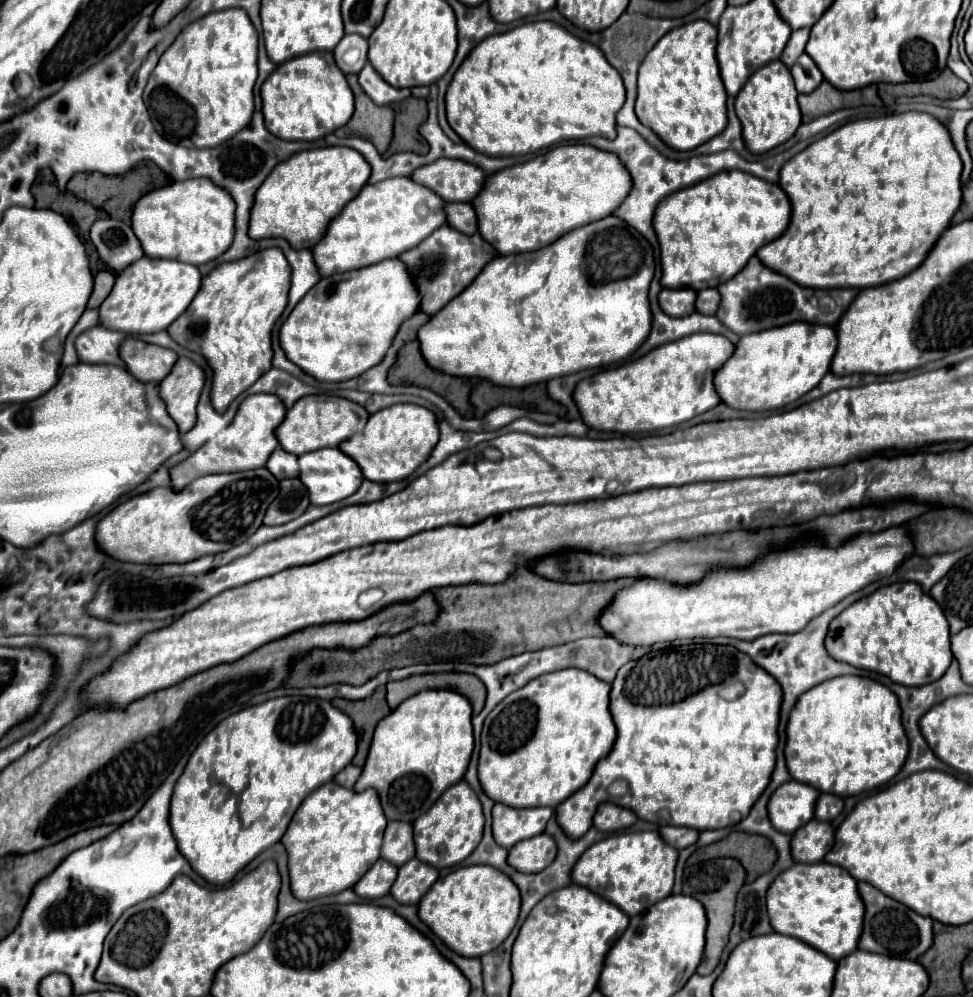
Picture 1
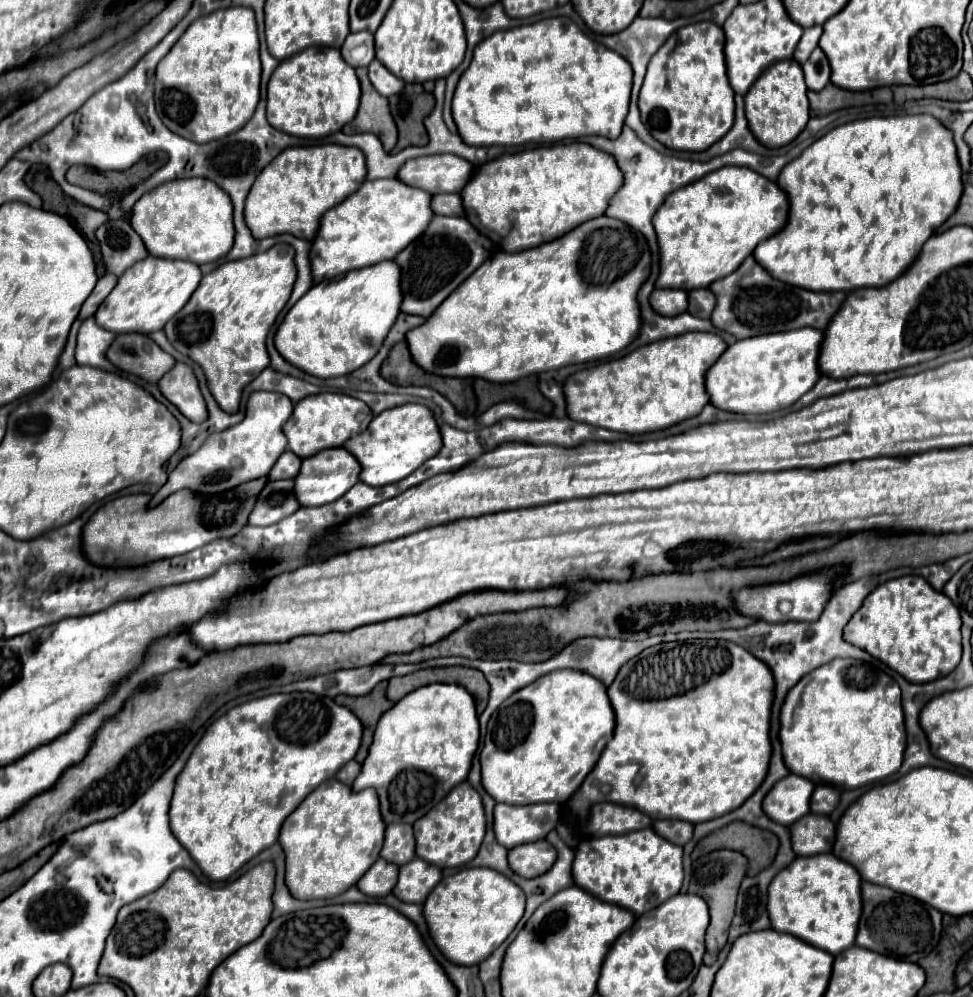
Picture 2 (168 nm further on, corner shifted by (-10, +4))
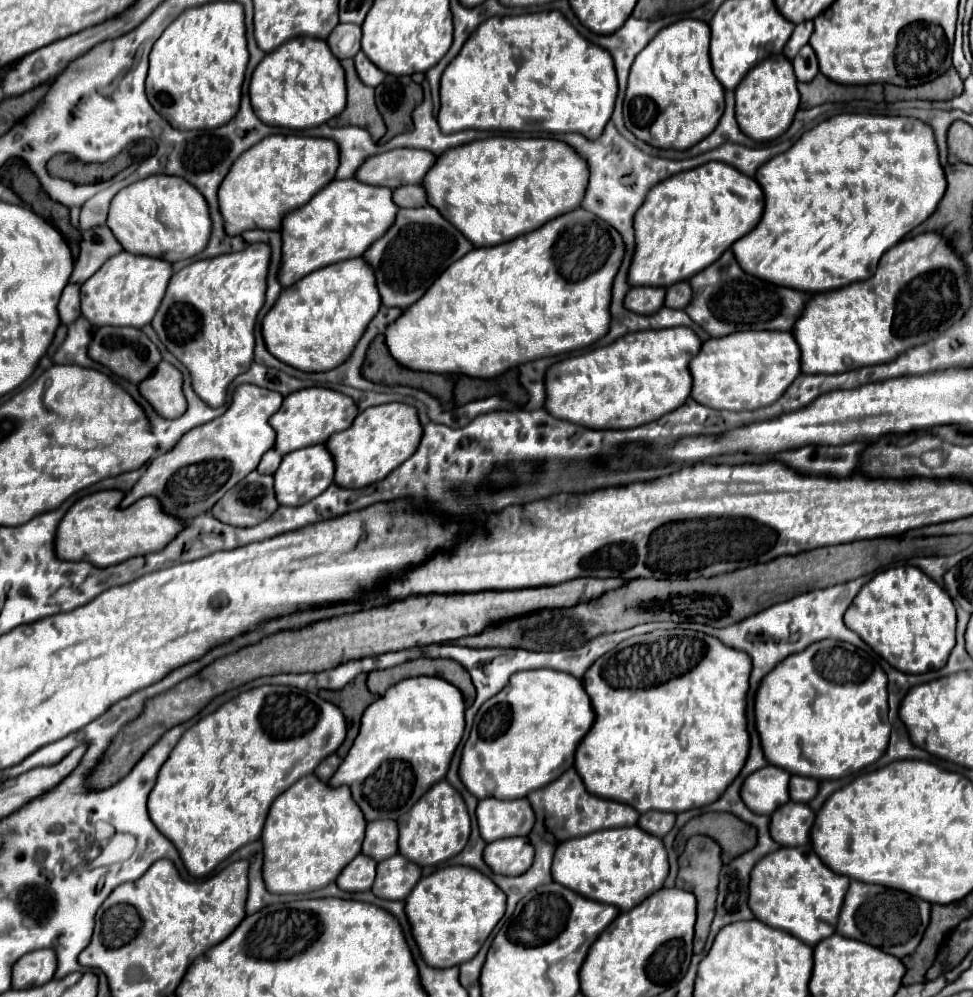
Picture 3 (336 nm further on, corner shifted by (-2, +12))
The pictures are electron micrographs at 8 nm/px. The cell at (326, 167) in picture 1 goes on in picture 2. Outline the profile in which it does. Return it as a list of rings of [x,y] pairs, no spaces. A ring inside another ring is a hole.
[[[314,145],[314,147],[288,147],[270,165],[266,165],[254,187],[250,187],[244,203],[244,221],[254,239],[290,233],[298,239],[312,241],[320,217],[342,203],[366,179],[366,159],[356,147],[346,145]]]

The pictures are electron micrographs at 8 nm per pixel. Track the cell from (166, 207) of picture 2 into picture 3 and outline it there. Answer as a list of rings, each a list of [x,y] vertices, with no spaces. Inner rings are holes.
[[[152,175],[118,191],[110,203],[106,225],[110,225],[126,251],[162,257],[172,263],[198,255],[206,247],[206,239],[210,239],[206,199],[192,183],[176,175]]]

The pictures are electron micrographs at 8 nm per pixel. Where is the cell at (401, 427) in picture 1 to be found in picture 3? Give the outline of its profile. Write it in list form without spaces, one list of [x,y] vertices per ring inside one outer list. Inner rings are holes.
[[[384,403],[368,407],[366,411],[358,413],[350,429],[334,433],[326,441],[326,447],[336,461],[334,483],[348,489],[360,489],[382,481],[392,469],[402,465],[418,449],[418,439],[422,439],[422,425],[418,421],[418,411],[412,405]]]

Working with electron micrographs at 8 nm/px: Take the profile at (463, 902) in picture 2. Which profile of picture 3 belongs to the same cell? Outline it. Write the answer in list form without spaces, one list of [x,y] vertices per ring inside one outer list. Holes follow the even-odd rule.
[[[466,865],[436,869],[428,877],[422,877],[406,897],[406,915],[424,961],[430,967],[442,969],[470,961],[480,951],[496,923],[504,917],[504,911],[506,895],[502,895],[502,889],[478,869]]]

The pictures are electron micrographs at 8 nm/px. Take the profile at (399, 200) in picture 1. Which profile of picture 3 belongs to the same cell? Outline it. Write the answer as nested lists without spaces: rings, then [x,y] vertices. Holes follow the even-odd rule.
[[[342,179],[328,183],[306,207],[286,215],[282,223],[282,269],[280,283],[290,287],[308,273],[326,265],[362,257],[370,243],[378,241],[394,223],[400,207],[390,199],[392,189],[360,183],[358,179]]]

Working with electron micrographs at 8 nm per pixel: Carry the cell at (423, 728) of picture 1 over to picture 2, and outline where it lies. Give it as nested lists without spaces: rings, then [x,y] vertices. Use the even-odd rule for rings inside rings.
[[[424,685],[404,695],[394,707],[390,707],[380,717],[374,731],[374,741],[368,749],[368,757],[362,763],[360,775],[354,779],[352,789],[376,789],[384,823],[414,823],[416,819],[426,815],[438,801],[442,801],[452,787],[466,781],[472,757],[478,749],[478,739],[480,729],[472,695],[460,685]]]

